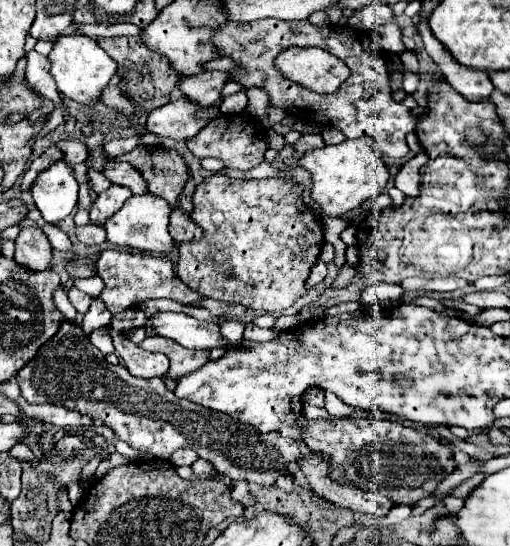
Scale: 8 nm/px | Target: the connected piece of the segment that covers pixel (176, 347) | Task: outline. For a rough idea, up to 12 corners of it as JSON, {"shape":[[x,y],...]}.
{"shape":[[162,336],[138,348],[166,354],[164,378],[180,380],[202,368],[210,350],[190,350]]}

